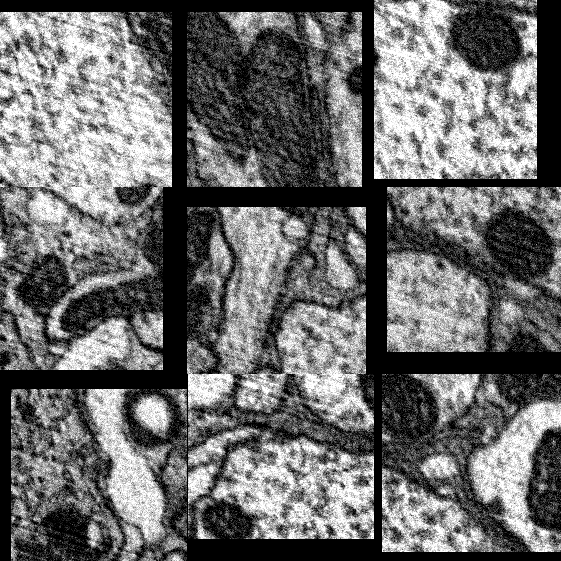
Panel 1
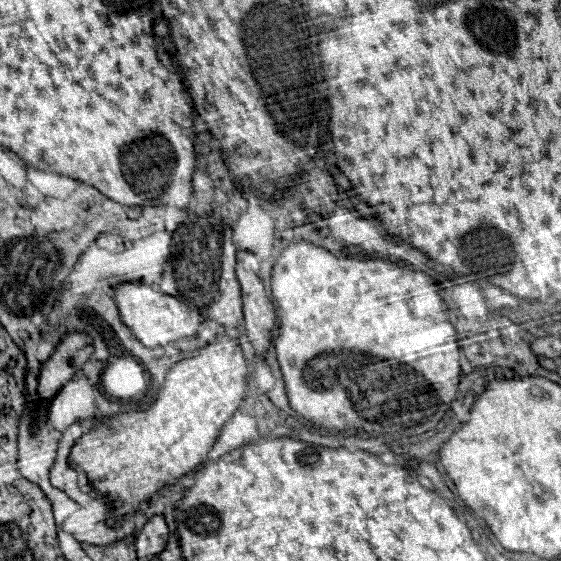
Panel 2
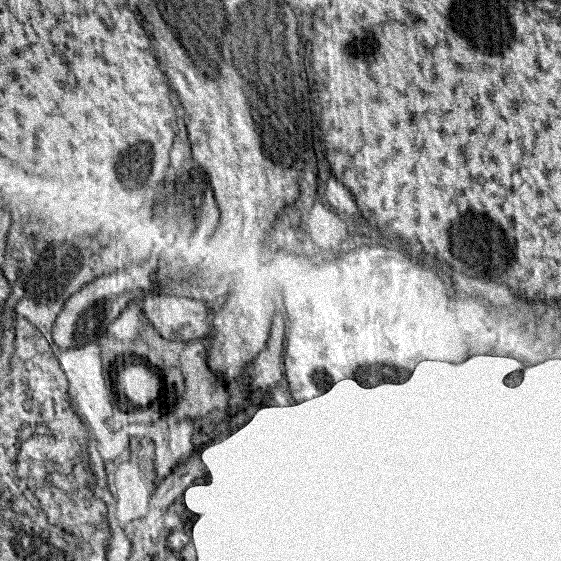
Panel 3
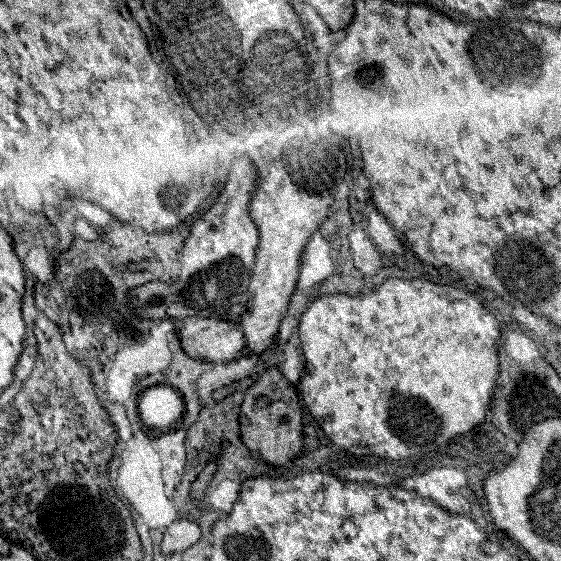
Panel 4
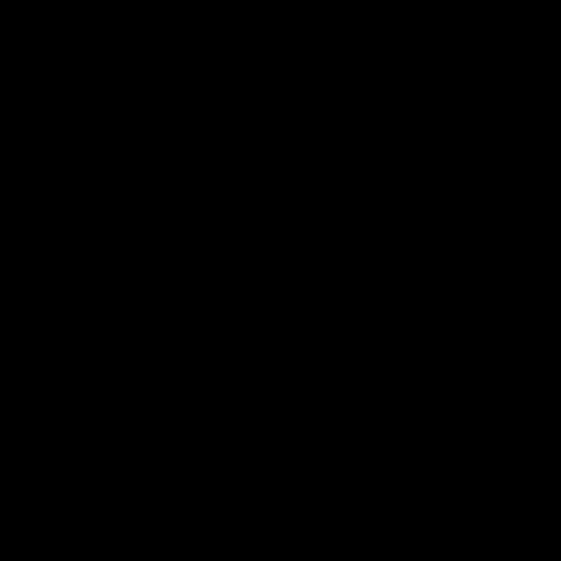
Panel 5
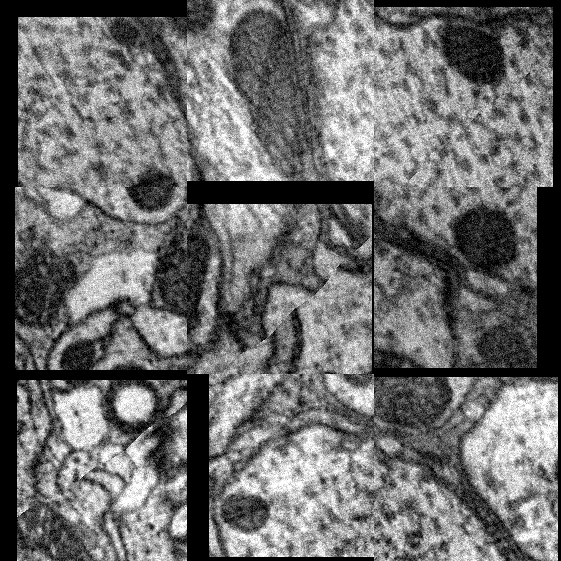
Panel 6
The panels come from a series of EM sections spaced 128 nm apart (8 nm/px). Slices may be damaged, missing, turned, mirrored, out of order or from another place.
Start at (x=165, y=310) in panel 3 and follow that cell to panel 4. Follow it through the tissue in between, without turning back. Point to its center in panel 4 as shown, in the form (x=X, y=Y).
(x=216, y=341)

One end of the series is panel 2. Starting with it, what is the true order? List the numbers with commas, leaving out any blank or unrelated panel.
2, 6, 3, 1, 4

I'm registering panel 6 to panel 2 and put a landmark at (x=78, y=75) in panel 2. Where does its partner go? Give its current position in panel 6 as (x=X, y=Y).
(x=81, y=103)

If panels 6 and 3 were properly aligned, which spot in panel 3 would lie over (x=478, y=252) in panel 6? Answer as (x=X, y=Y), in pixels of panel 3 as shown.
(x=466, y=252)

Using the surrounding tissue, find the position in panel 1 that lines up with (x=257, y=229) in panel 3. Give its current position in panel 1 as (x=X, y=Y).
(x=270, y=265)

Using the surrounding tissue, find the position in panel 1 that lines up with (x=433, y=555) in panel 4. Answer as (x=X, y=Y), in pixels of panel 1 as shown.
(x=427, y=547)

